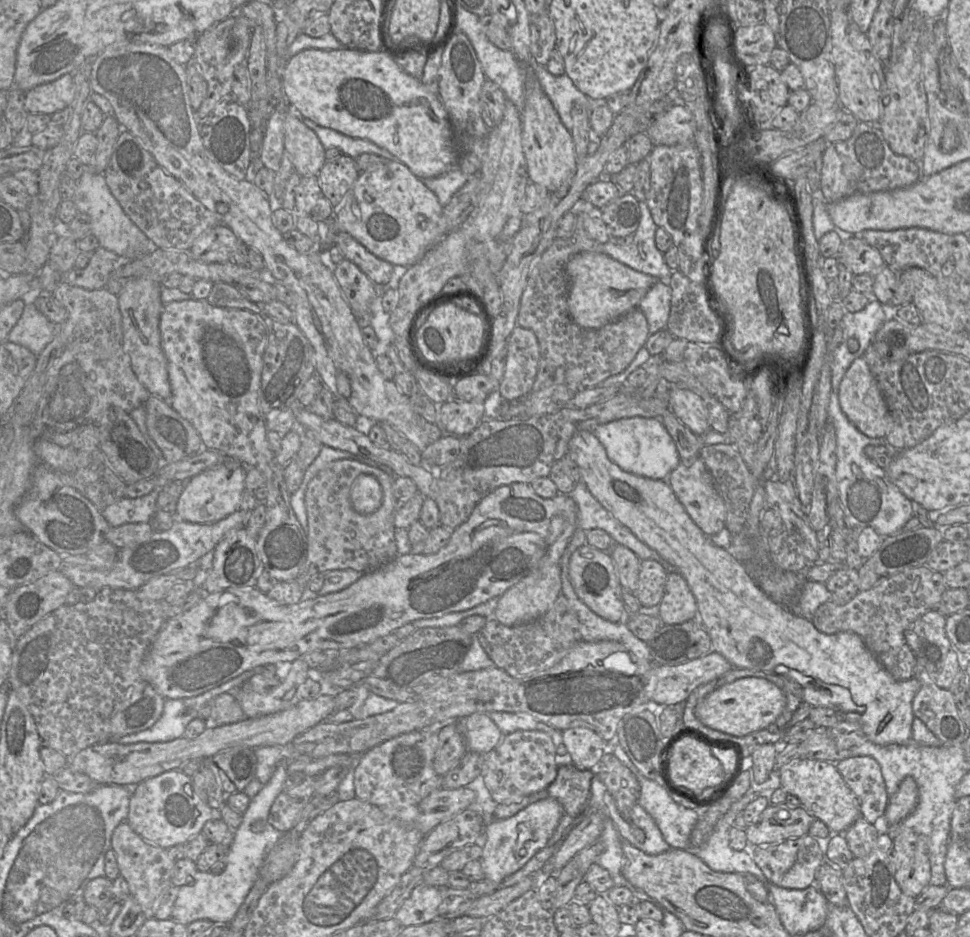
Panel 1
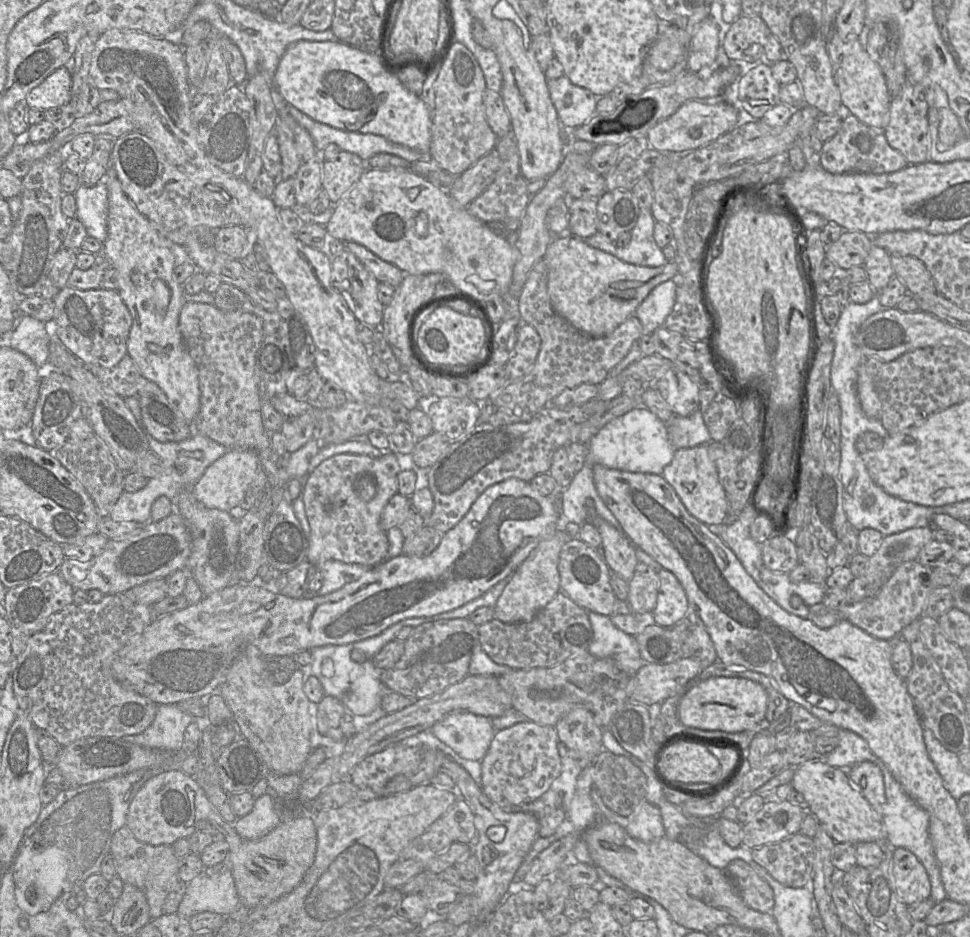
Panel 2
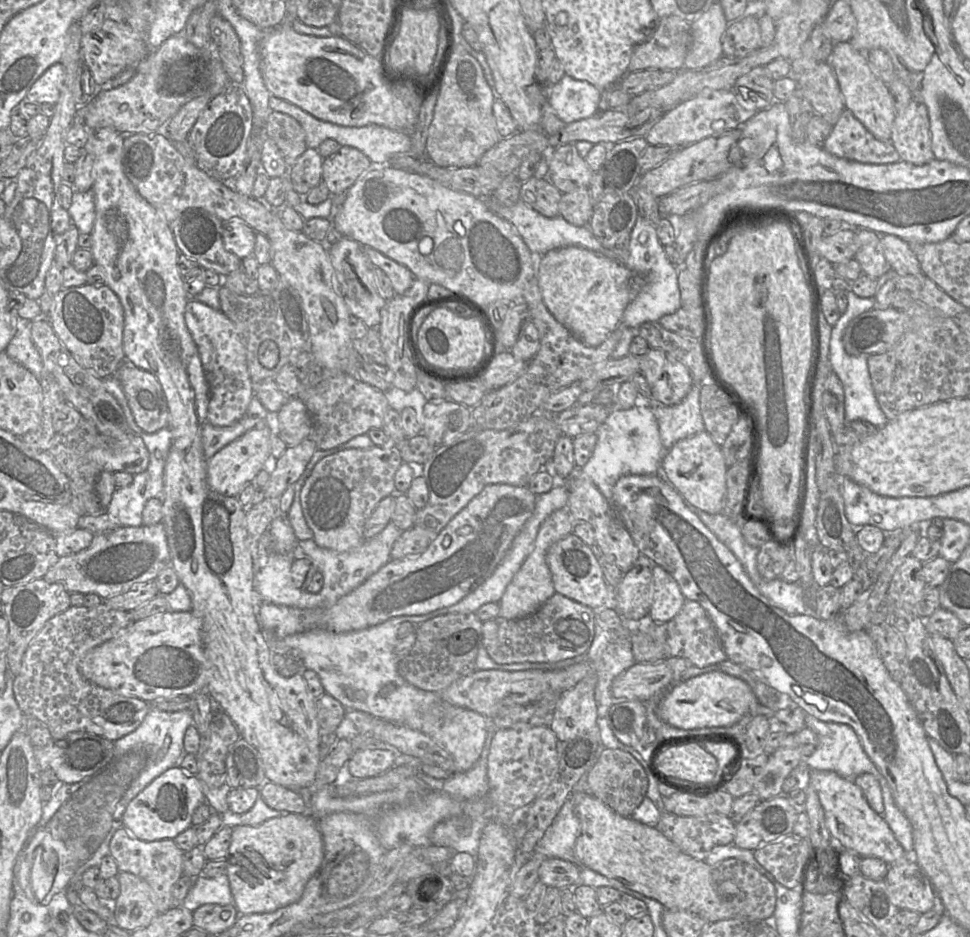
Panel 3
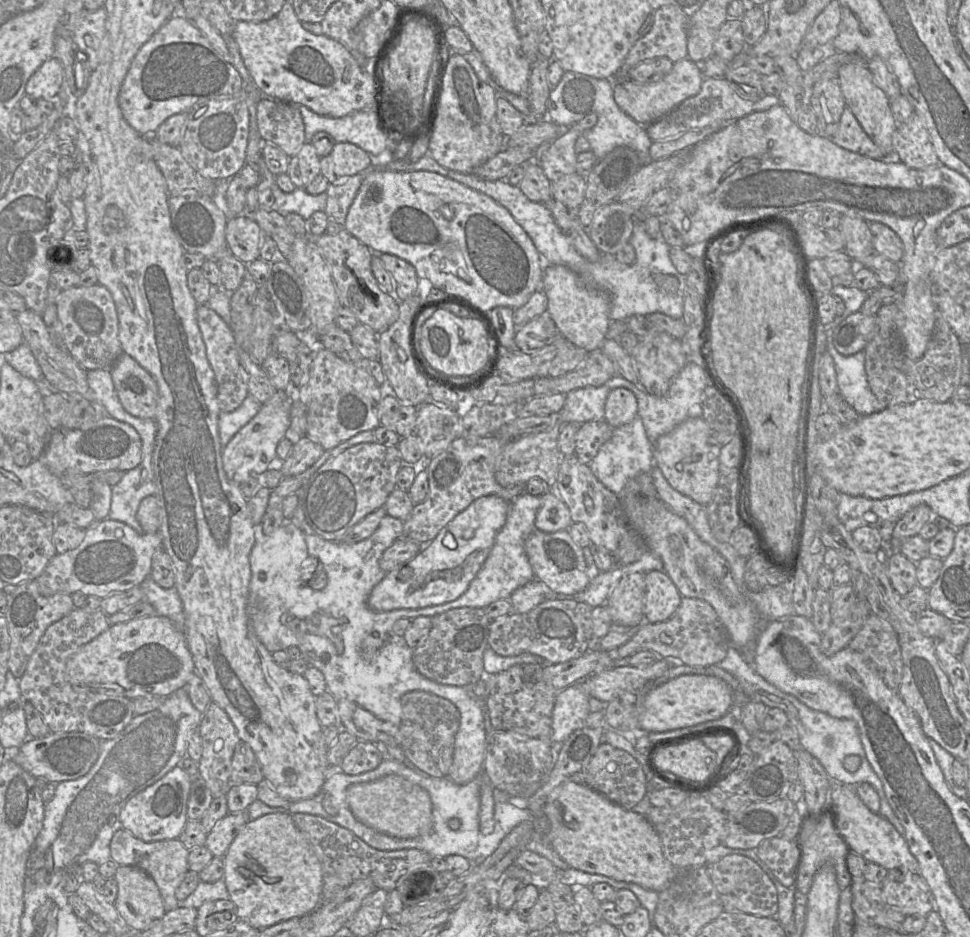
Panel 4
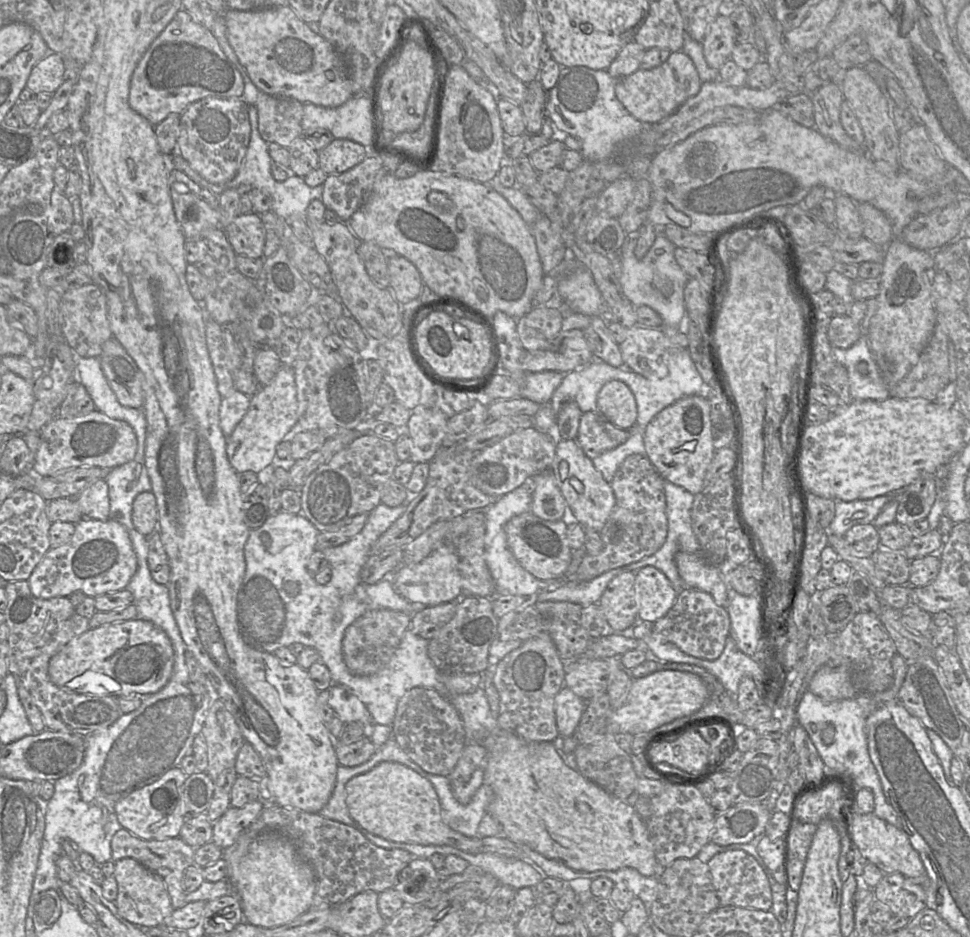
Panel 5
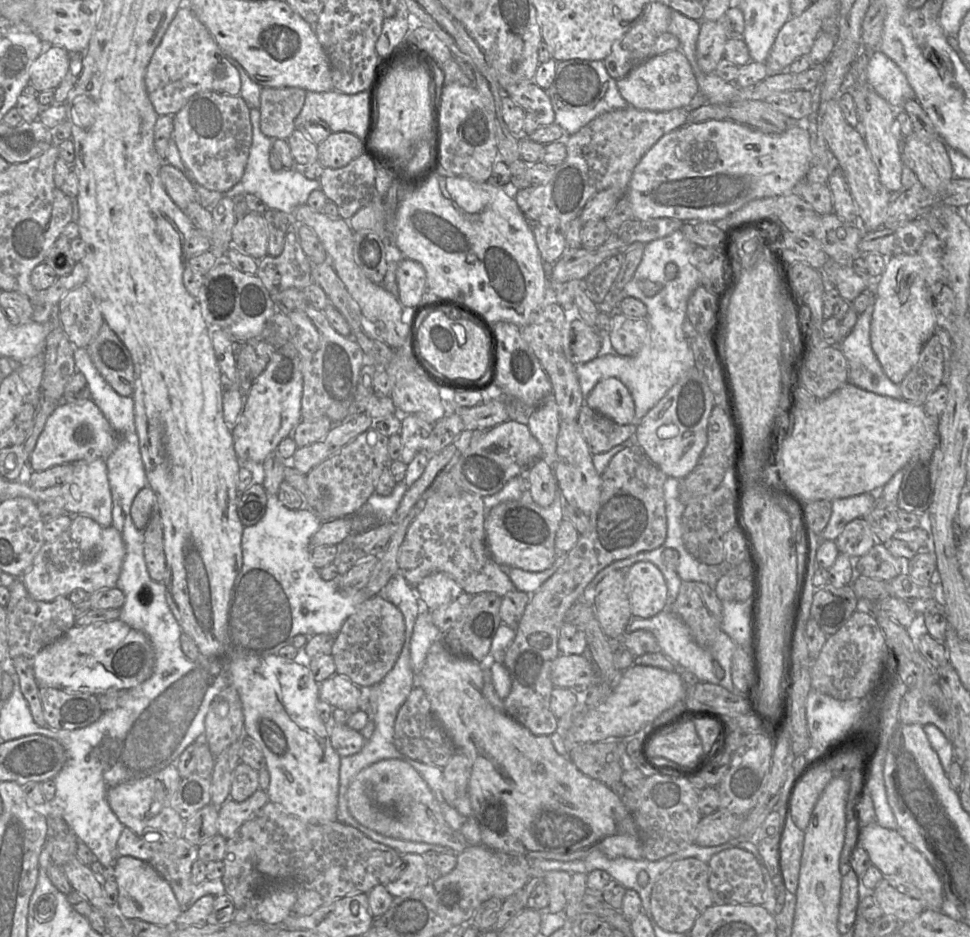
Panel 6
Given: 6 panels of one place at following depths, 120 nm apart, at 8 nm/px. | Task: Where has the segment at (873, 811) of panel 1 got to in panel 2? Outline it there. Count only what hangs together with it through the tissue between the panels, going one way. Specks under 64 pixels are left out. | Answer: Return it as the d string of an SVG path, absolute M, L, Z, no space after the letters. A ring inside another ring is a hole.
M863 761L847 769L847 774L851 783L866 798L874 812L881 816L882 821L886 795L879 766L871 761Z

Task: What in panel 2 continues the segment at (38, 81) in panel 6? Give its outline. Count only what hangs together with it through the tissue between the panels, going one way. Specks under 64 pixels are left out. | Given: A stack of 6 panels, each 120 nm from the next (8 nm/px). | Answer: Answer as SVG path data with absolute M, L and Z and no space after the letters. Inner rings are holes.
M60 67L32 89L24 102L29 108L39 110L62 107L71 99L71 83L68 68Z

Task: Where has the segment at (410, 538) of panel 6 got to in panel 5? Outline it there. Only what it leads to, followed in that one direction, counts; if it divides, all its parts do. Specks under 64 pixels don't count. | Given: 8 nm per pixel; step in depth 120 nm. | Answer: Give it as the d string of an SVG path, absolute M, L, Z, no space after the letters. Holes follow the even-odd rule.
M472 510L450 520L438 521L403 548L402 565L417 564L440 546L452 545L459 558L458 569L462 577L463 597L493 598L496 587L484 558L485 533L486 513L482 510Z

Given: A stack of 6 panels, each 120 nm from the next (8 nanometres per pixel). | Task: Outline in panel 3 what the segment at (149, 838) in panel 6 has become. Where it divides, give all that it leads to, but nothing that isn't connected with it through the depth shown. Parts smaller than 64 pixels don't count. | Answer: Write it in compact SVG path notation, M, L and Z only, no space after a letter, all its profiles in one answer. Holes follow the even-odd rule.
M120 827L110 841L110 855L116 861L119 872L132 873L149 884L153 893L153 902L160 914L172 908L171 891L183 875L184 855L173 839L144 841L134 837L124 827Z

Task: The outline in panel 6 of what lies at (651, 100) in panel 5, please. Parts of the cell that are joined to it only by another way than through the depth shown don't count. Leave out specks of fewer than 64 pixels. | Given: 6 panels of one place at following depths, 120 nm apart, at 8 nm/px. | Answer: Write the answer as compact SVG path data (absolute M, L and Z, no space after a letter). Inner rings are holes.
M679 49L652 56L625 77L617 80L617 88L629 106L653 112L688 107L696 101L700 94L691 64Z

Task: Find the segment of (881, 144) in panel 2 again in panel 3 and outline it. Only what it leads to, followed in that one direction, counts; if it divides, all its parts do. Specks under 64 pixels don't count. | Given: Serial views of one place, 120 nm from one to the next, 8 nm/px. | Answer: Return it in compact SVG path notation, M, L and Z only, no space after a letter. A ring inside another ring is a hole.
M844 109L823 142L830 154L867 164L889 164L901 161L890 141L877 139L854 115Z

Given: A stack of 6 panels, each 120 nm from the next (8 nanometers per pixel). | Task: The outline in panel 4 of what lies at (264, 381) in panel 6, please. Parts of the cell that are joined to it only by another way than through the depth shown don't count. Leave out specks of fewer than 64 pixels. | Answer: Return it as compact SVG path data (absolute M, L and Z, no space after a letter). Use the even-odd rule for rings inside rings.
M276 391L276 393L261 405L258 413L242 427L224 446L222 464L227 477L240 485L250 477L257 477L268 470L269 463L275 458L276 448L284 438L290 426L290 407L293 393L291 391Z

